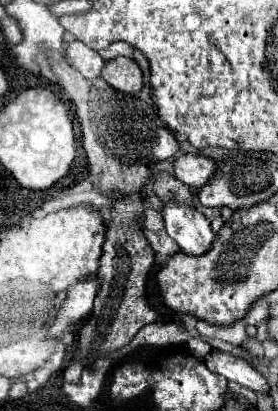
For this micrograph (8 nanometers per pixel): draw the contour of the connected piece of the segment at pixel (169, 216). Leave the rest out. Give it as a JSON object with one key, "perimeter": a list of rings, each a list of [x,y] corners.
{"perimeter":[[[166,202],[162,216],[168,236],[178,244],[184,254],[202,256],[210,250],[214,234],[210,222],[196,208],[188,204]]]}

